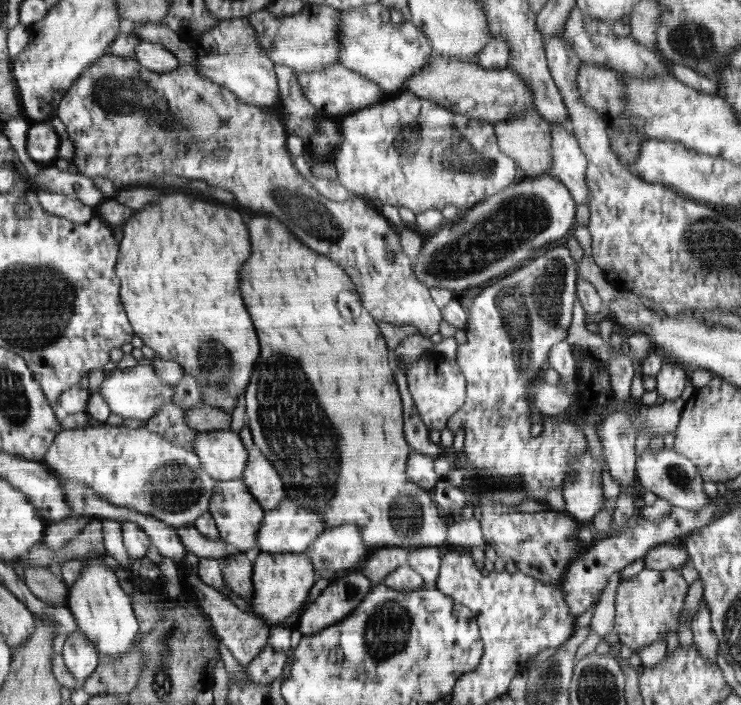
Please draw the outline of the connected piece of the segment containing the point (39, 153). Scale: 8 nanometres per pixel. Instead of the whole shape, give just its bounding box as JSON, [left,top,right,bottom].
[25,122,60,165]

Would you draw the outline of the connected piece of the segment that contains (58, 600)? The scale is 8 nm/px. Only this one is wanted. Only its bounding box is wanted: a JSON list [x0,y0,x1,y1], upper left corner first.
[24,566,69,605]

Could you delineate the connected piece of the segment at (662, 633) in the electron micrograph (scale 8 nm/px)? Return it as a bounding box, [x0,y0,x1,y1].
[615,568,689,655]

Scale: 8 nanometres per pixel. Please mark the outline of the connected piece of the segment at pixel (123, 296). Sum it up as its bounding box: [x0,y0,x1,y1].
[116,189,260,414]

